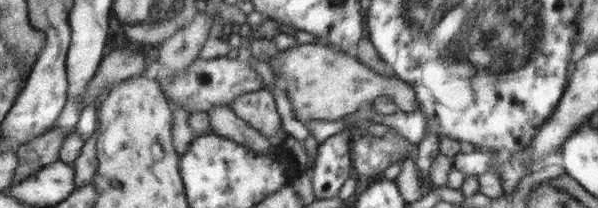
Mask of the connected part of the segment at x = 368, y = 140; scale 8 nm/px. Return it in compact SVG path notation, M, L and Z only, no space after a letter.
M364 134L350 144L349 150L354 174L362 184L369 183L378 172L410 155L415 155L415 146L394 134L380 138Z

